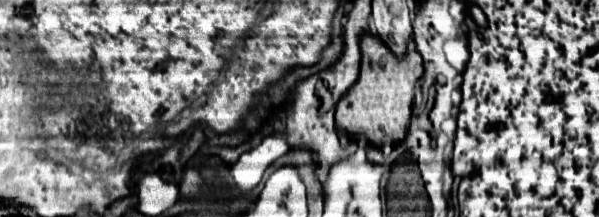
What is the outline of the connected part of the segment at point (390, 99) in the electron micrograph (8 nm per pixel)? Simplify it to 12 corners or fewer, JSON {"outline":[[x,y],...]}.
{"outline":[[362,34],[336,124],[372,144],[406,136],[422,56]]}

